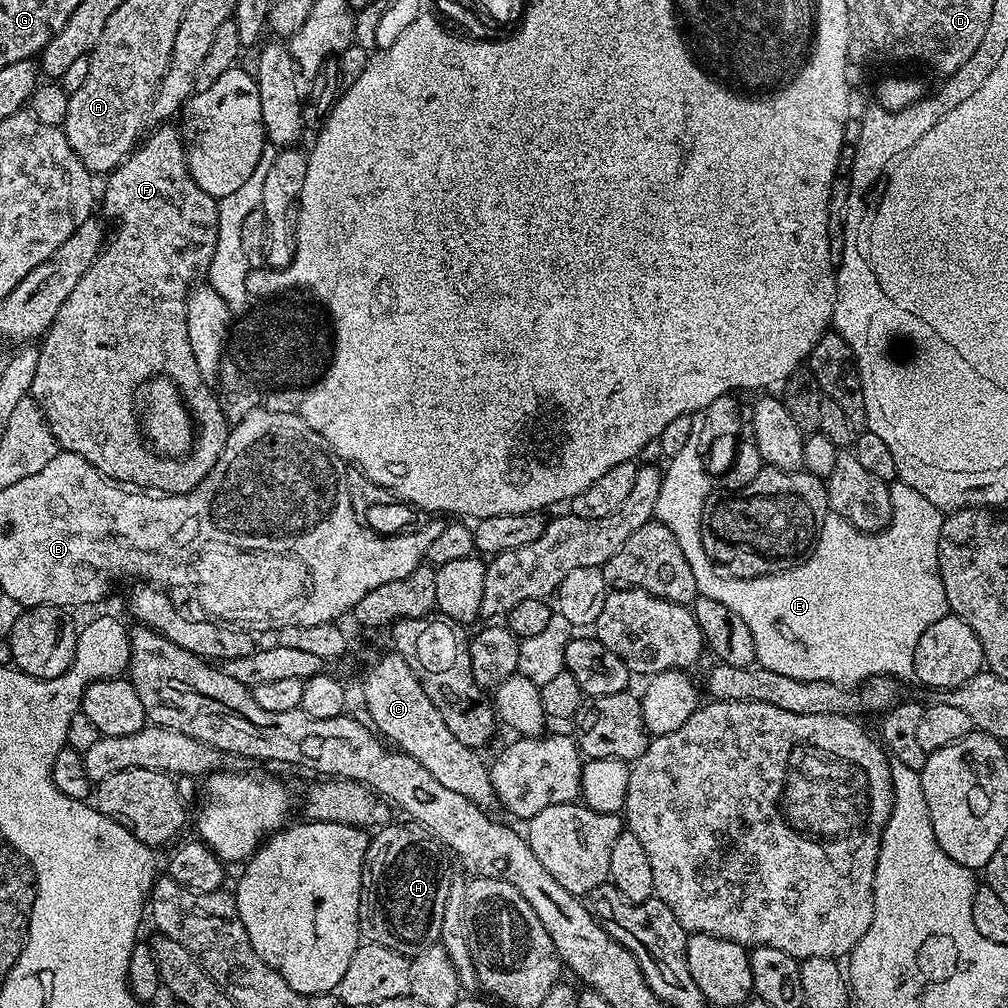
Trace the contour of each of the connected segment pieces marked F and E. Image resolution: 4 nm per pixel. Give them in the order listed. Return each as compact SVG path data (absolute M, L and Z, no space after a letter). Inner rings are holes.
M172 126L157 127L160 129L107 177L104 208L120 223L120 229L113 236L111 233L106 247L90 270L82 274L70 298L62 302L62 310L58 310L54 322L39 341L38 370L34 370L30 396L40 407L57 445L65 452L86 458L105 480L152 494L184 496L194 490L194 486L214 470L218 458L222 458L230 417L220 405L219 395L204 381L194 362L186 322L189 291L207 273L213 257L220 206L218 200L206 194L191 177L181 134L175 127L168 127ZM161 374L167 374L178 387L193 421L200 428L208 428L208 432L201 431L195 437L190 451L179 458L154 452L145 437L140 437L140 428L136 425L136 387Z
M732 394L719 396L710 402L710 406L693 412L686 446L670 457L668 468L663 469L664 481L658 494L655 519L666 525L670 534L674 534L678 546L682 546L682 554L686 554L686 562L690 562L690 570L694 573L697 593L714 598L714 602L722 602L722 606L734 610L734 614L746 622L746 630L750 630L756 651L755 663L766 670L774 670L774 674L799 680L825 680L841 686L859 685L870 676L911 677L918 638L922 638L924 631L938 622L938 618L950 612L938 566L938 534L942 534L945 513L934 506L930 498L922 498L918 490L895 479L888 485L892 519L887 526L881 527L884 529L877 536L867 536L856 529L859 527L853 521L829 514L816 538L814 551L798 567L758 578L738 578L725 574L718 570L718 565L709 558L702 546L700 519L704 503L708 501L713 488L708 481L708 468L700 451L723 436L731 437L738 430L742 410L736 405L736 398Z

